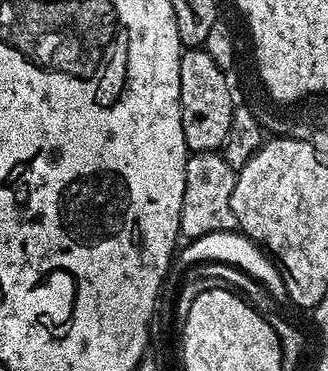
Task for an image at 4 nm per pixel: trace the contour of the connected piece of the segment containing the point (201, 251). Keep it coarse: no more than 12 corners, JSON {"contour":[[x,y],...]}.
{"contour":[[242,232],[204,234],[184,244],[158,296],[152,326],[173,317],[181,273],[197,263],[231,265],[286,304],[272,258]]}

